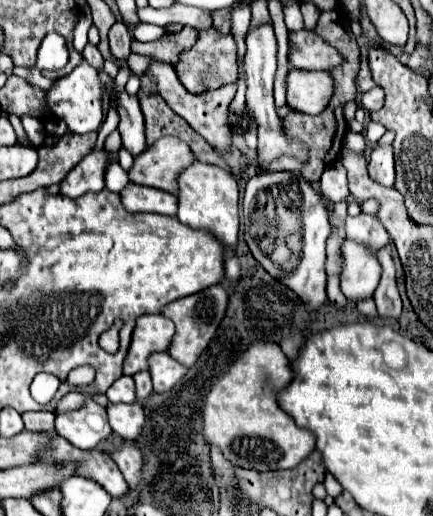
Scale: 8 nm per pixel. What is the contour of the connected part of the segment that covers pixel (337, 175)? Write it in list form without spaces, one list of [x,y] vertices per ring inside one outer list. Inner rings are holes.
[[[331,163],[327,165],[327,169],[321,175],[321,191],[325,193],[325,197],[333,203],[349,197],[349,189],[347,189],[347,171],[341,163]]]

